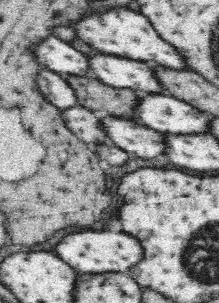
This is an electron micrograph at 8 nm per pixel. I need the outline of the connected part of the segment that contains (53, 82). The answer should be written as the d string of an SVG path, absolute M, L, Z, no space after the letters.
M42 70L40 78L38 78L38 86L46 94L46 98L52 104L56 104L58 108L68 110L68 108L80 105L76 90L60 74L56 74L52 70Z

